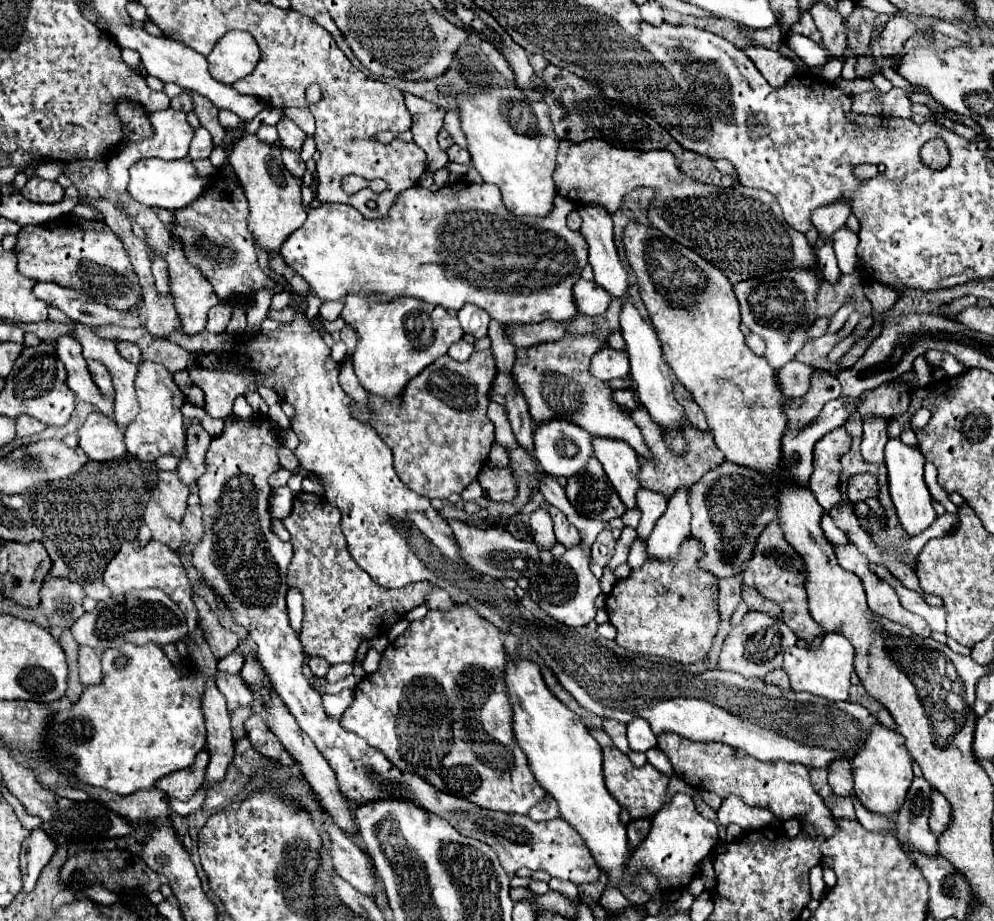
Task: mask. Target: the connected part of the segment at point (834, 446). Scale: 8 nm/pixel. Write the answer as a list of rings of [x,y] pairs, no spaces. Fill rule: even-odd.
[[[837,427],[833,433],[825,435],[815,451],[813,451],[813,473],[809,477],[809,489],[817,497],[817,501],[831,509],[839,499],[839,475],[841,475],[841,463],[839,457],[851,449],[851,435],[845,427]]]

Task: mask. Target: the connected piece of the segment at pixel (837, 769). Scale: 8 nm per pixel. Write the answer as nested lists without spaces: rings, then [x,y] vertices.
[[[833,759],[827,767],[829,771],[829,787],[837,795],[851,795],[853,791],[853,773],[851,773],[851,761],[849,759]]]

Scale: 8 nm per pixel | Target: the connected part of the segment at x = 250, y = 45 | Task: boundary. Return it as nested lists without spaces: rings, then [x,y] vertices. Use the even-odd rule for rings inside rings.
[[[229,31],[219,39],[215,49],[207,57],[209,73],[217,81],[233,85],[255,69],[259,57],[261,51],[253,35],[245,31]]]

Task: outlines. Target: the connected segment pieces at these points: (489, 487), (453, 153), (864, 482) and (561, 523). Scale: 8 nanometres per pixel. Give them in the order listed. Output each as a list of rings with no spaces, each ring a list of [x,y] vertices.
[[[485,467],[477,479],[495,503],[511,503],[517,497],[517,481],[509,467]]]
[[[459,145],[449,147],[447,155],[449,155],[449,161],[455,161],[455,163],[463,163],[463,165],[471,163],[471,155],[469,155],[469,151],[463,149],[463,147],[459,147]]]
[[[859,473],[857,477],[849,479],[847,491],[851,501],[865,501],[869,497],[879,495],[879,481],[873,473]]]
[[[549,507],[549,513],[551,513],[551,517],[553,517],[555,535],[557,535],[557,541],[559,541],[559,543],[563,543],[567,549],[569,549],[569,547],[575,547],[577,543],[581,543],[579,531],[565,519],[565,515],[563,515],[557,507]]]

